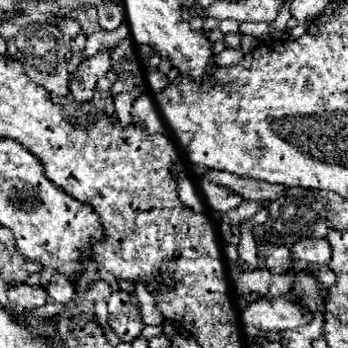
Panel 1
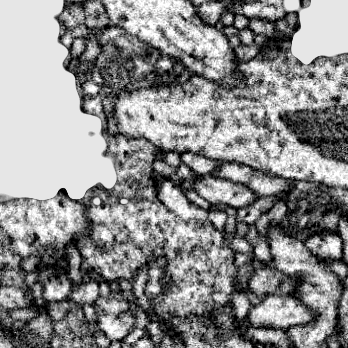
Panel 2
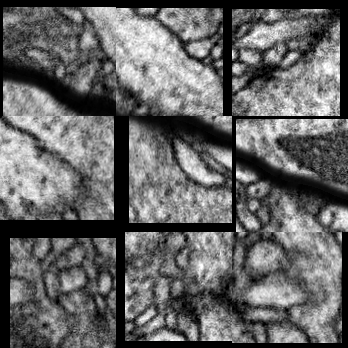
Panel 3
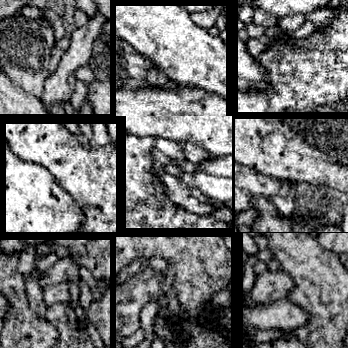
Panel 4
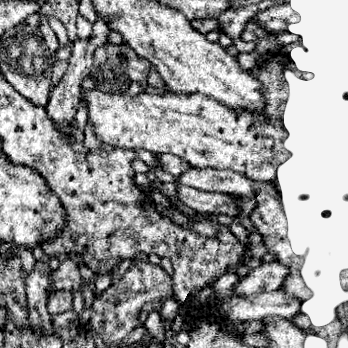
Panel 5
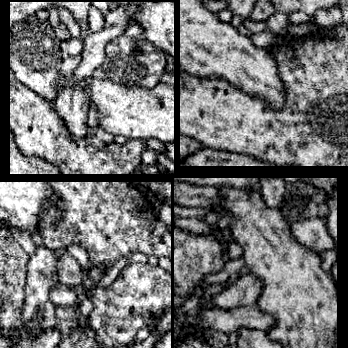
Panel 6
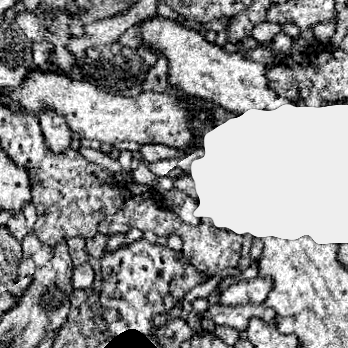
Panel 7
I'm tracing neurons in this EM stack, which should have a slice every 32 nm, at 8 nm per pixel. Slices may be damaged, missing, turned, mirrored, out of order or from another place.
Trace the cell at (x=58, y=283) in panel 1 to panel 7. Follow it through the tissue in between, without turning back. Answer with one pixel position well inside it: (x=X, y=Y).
(x=82, y=277)

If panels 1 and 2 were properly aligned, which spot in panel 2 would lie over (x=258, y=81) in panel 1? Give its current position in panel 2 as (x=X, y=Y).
(x=270, y=78)

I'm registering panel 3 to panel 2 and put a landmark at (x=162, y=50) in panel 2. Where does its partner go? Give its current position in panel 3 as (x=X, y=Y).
(x=141, y=93)

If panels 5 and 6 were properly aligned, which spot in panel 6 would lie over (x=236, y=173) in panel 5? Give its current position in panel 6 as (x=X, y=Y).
(x=248, y=155)

